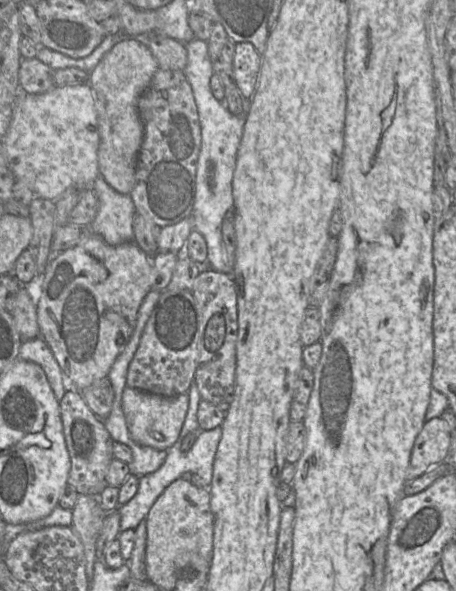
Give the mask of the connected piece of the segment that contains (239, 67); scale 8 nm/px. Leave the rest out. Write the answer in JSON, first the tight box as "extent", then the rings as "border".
{"extent":[234,43,262,100],"border":[[[235,43],[234,78],[238,90],[246,100],[250,100],[256,90],[261,61],[262,56],[251,43]]]}

